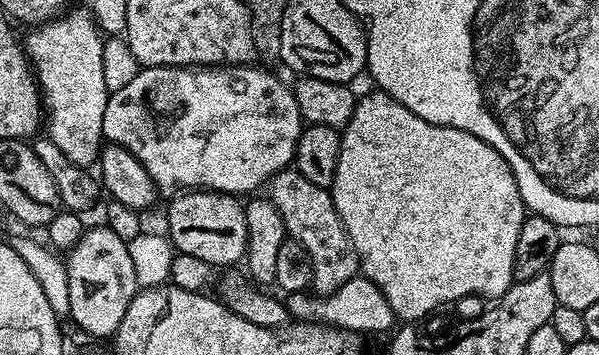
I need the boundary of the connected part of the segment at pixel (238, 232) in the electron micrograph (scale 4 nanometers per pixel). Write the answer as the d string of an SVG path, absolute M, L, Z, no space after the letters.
M189 189L178 194L169 207L167 238L178 252L190 254L209 264L210 268L240 264L245 258L247 221L242 200L223 191Z

